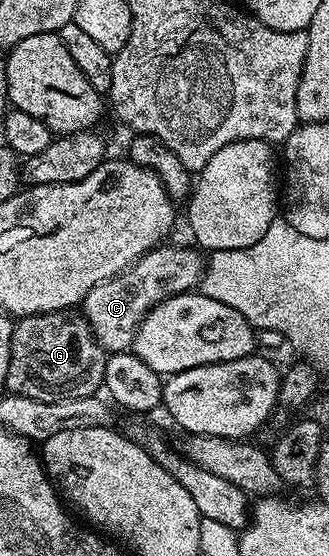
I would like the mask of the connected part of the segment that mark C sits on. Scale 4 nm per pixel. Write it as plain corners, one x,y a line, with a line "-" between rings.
163,244
149,250
147,254
133,262
127,270
96,284
88,296
80,303
80,312
94,329
96,340
107,352
126,352
133,347
134,337
147,312
165,298
174,294
193,291
201,283
204,273
204,258
197,249

